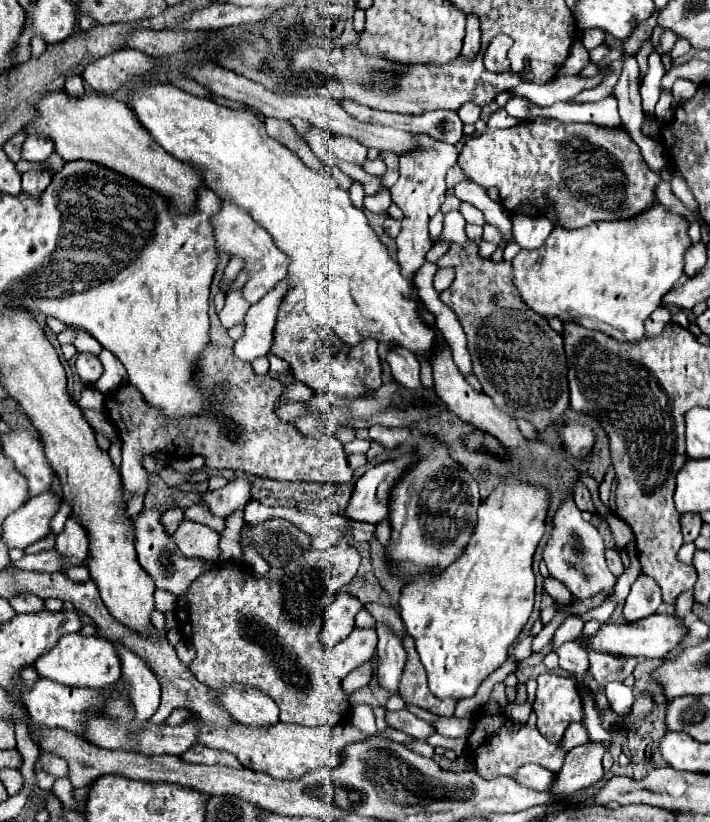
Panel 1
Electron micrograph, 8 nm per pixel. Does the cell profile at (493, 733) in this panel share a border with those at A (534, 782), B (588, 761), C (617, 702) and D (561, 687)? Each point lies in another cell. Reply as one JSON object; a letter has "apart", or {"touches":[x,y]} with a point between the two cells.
{"A":{"touches":[537,764]},"B":{"touches":[568,752]},"C":"apart","D":{"touches":[561,737]}}

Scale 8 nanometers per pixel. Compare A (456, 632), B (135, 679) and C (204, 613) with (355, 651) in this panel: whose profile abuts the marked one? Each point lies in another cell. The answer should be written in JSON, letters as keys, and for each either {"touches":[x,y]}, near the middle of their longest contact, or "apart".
{"A":"apart","B":"apart","C":{"touches":[327,668]}}

